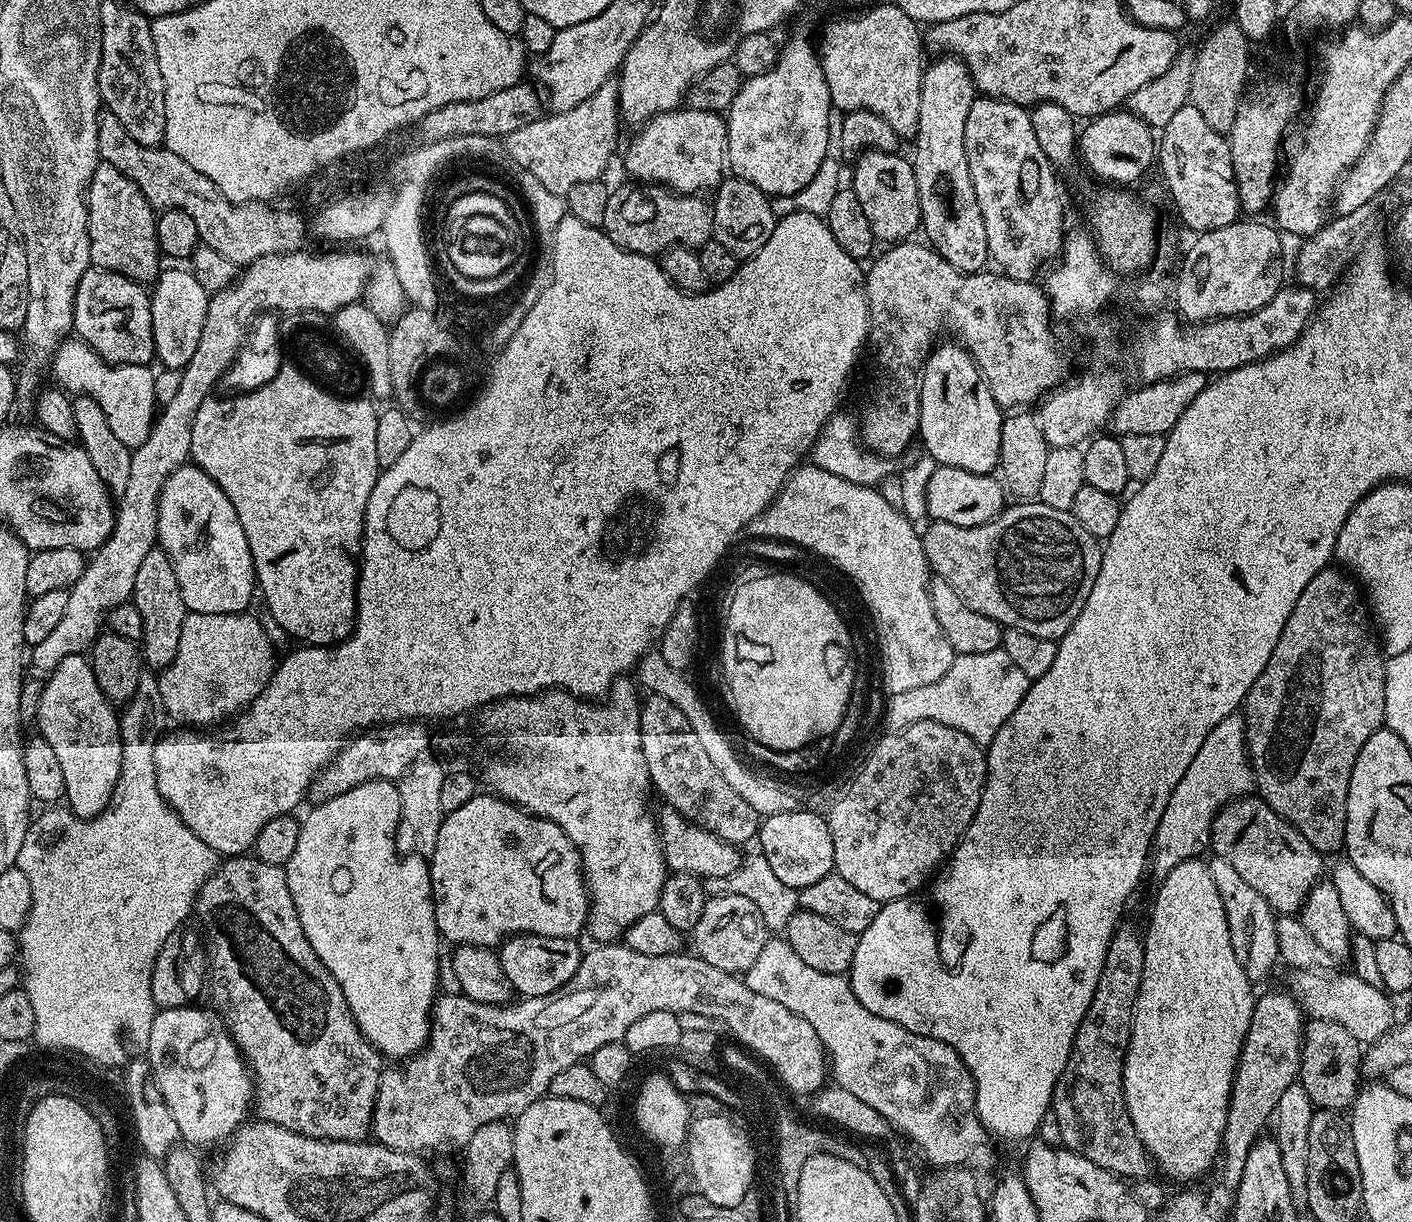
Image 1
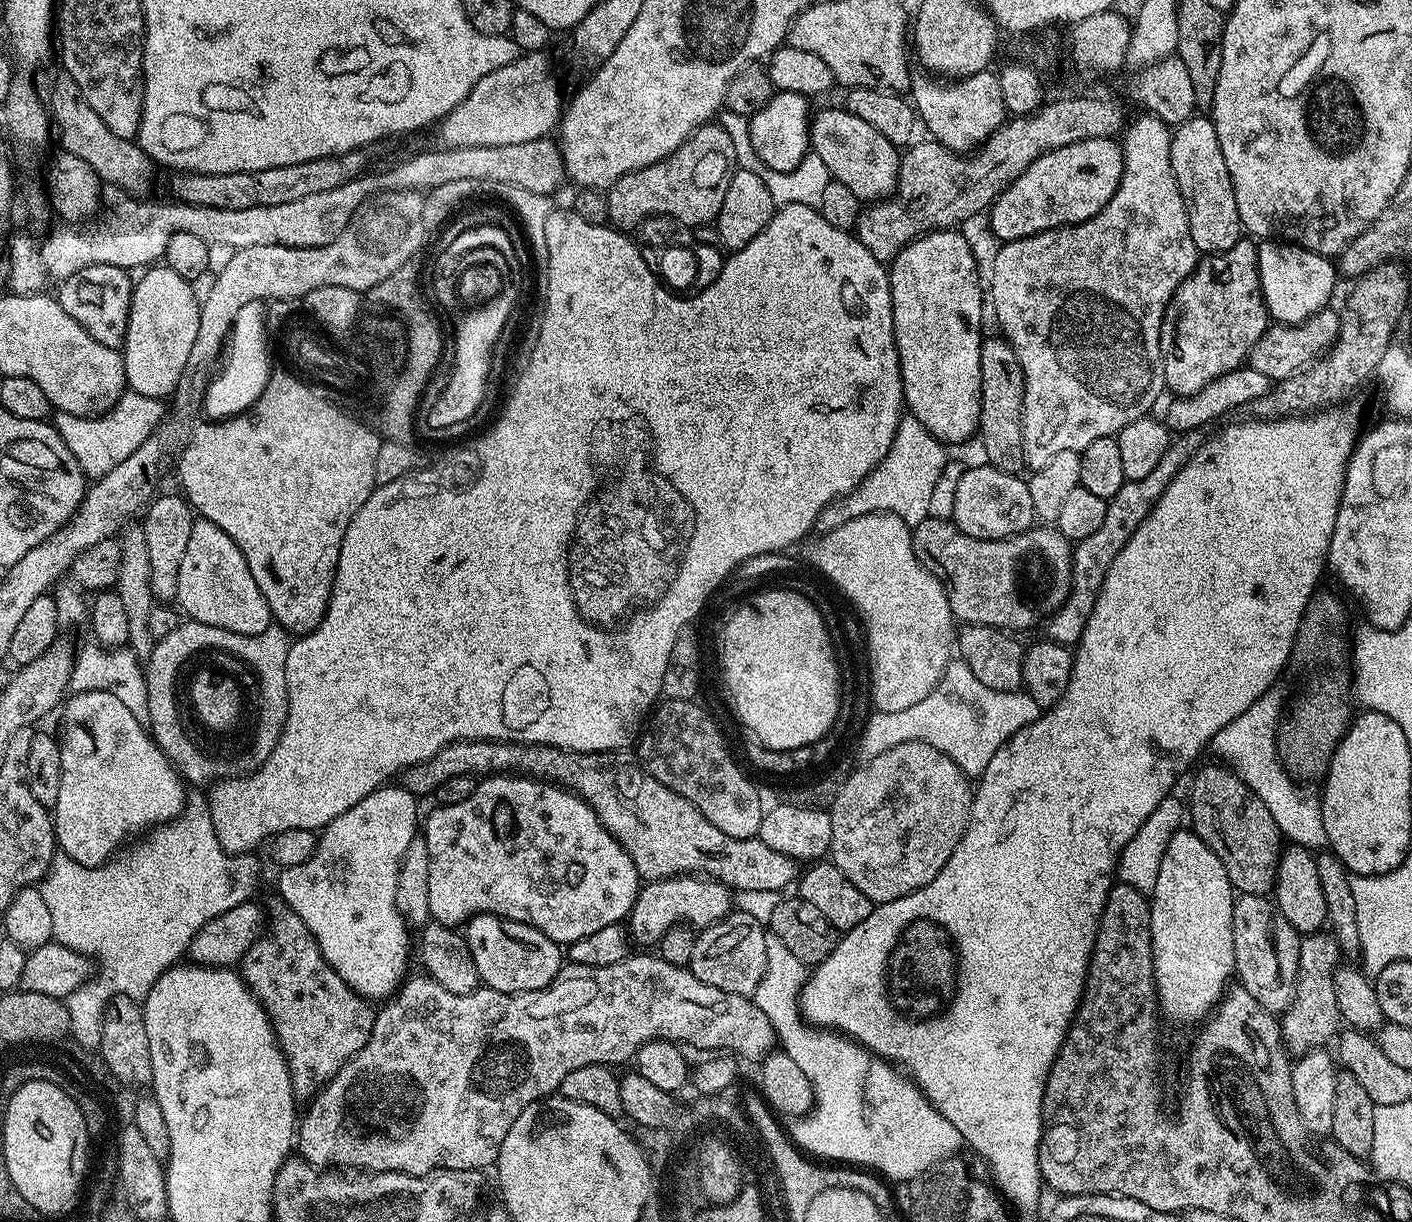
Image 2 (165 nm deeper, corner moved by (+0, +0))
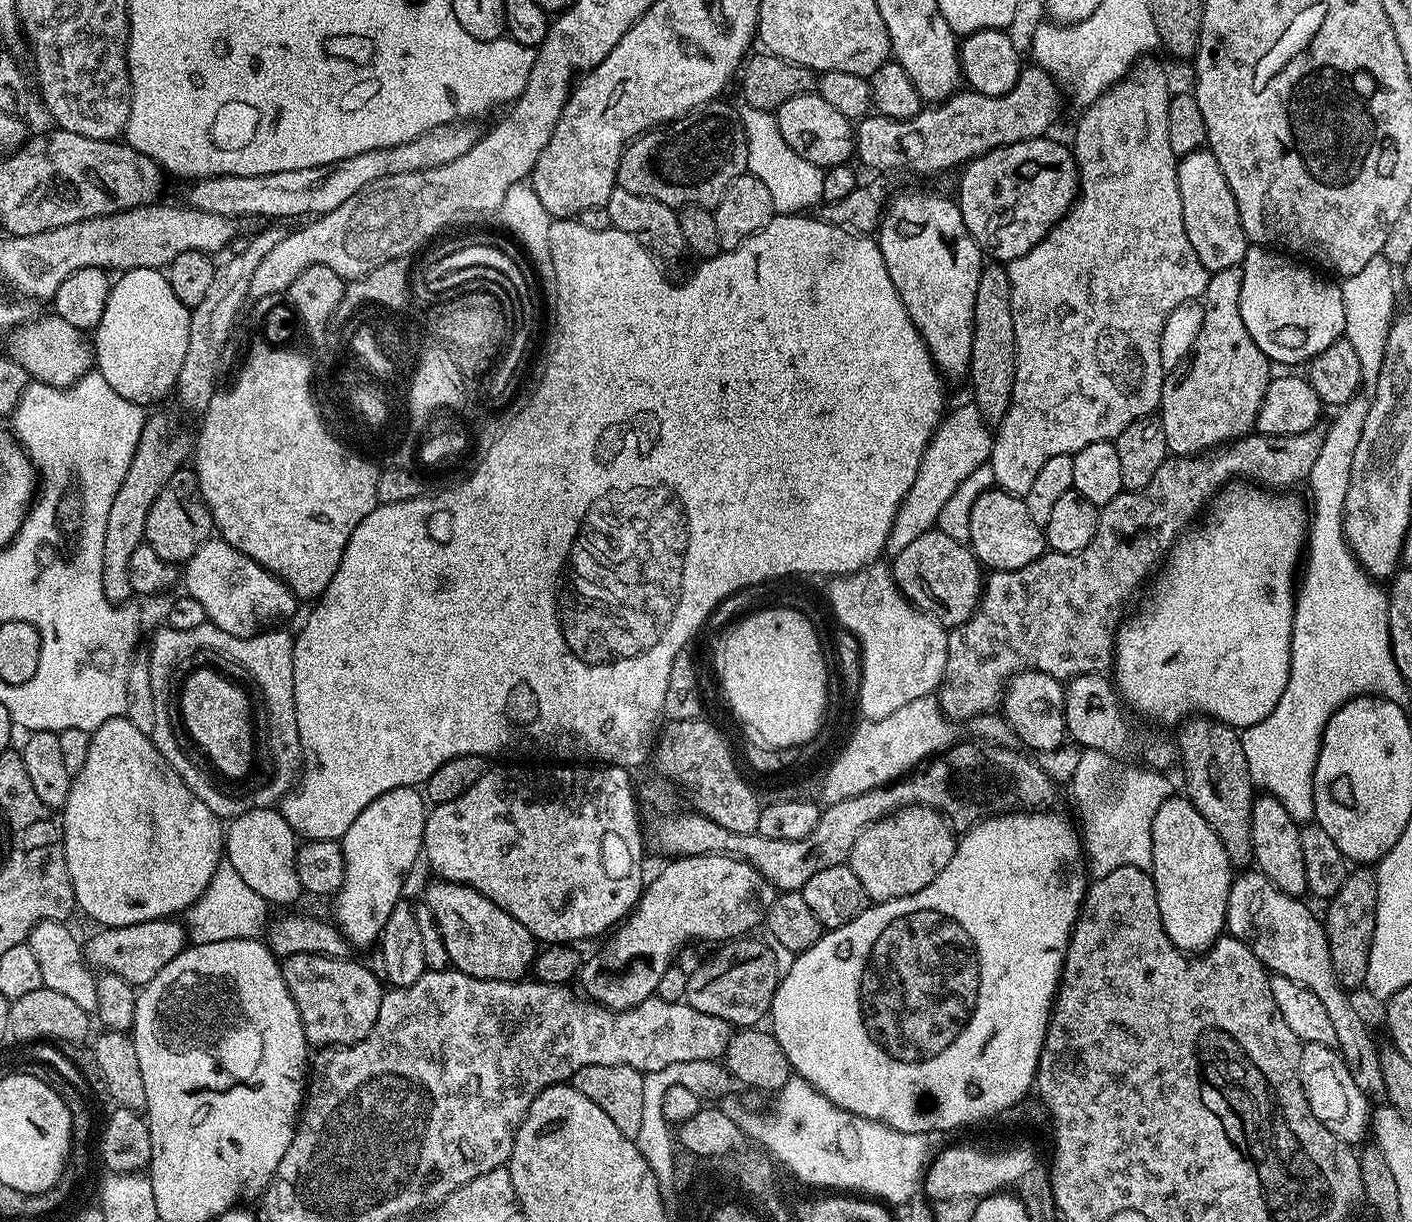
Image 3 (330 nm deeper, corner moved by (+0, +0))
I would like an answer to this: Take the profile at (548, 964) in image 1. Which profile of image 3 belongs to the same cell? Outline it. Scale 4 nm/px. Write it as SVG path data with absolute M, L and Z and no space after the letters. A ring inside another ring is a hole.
M433 879L433 884L425 890L422 896L423 903L430 906L430 914L434 914L434 922L438 926L438 934L442 936L442 942L446 946L448 963L455 971L473 976L479 980L514 980L529 975L532 962L536 959L538 951L538 941L536 937L522 926L506 910L502 910L490 898L478 894L472 888L467 888L464 884L455 884L449 880Z

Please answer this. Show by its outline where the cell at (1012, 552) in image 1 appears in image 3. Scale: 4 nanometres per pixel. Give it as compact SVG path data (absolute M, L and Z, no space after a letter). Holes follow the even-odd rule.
M939 530L924 532L901 553L891 557L890 567L894 582L908 603L935 616L941 624L955 626L975 614L986 576L971 547L954 542L950 534L942 534Z

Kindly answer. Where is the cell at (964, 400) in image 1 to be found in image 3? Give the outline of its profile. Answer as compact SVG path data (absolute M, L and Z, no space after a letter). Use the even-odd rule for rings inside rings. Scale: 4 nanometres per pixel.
M900 192L895 196L878 225L878 243L886 270L890 270L890 282L894 282L941 375L949 381L963 376L965 379L972 366L974 298L982 267L981 250L966 230L955 199L947 200L936 192Z

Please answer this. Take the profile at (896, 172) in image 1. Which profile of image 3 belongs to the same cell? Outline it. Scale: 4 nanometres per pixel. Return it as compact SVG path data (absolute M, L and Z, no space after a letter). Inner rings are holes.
M804 92L782 102L782 106L775 109L774 115L782 138L786 138L786 146L790 146L794 154L802 154L802 158L825 170L853 159L856 150L853 121L838 114L838 110L834 110L834 106L830 106L830 102L826 102L823 96Z

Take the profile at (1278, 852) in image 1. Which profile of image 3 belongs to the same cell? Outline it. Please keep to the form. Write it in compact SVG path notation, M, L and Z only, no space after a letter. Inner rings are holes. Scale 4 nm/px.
M1196 714L1179 729L1178 756L1184 760L1184 780L1188 783L1186 799L1210 822L1233 865L1244 866L1252 854L1252 801L1254 781L1246 754L1242 750L1240 732L1210 716Z

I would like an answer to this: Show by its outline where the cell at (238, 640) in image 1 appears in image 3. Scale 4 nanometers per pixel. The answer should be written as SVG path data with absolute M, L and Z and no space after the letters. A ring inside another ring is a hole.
M206 623L197 626L195 630L174 630L167 626L152 640L152 652L147 653L148 665L150 666L150 686L154 692L154 730L150 733L154 746L178 770L182 782L191 792L210 810L219 816L221 821L231 822L236 817L249 812L251 808L272 808L277 802L284 799L292 791L302 771L302 753L300 751L300 739L298 738L298 718L296 717L296 703L294 702L294 643L293 633L280 632L284 630L269 630L261 632L259 636L238 638L234 634L226 634L226 630L218 630L218 626ZM207 644L230 644L230 650L236 648L254 648L254 652L246 652L246 662L242 666L256 666L264 664L264 680L266 680L266 692L268 692L268 708L272 708L272 727L276 733L276 745L280 750L280 757L276 765L280 767L280 776L276 776L276 784L269 792L254 792L246 798L238 798L235 794L228 796L219 792L214 785L208 781L208 776L202 769L196 768L196 764L183 752L172 729L172 720L168 717L168 687L172 684L172 671L179 666L180 660L187 656L206 653ZM288 732L288 736L286 733Z

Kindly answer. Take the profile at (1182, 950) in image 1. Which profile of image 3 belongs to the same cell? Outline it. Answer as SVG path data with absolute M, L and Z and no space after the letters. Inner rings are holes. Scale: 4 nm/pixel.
M1175 794L1162 802L1154 816L1151 873L1158 894L1158 914L1162 914L1162 926L1174 946L1189 954L1207 952L1225 931L1228 922L1228 899L1234 879L1234 865L1210 822L1206 822L1206 818L1202 818L1202 814L1198 814L1196 807L1183 795Z

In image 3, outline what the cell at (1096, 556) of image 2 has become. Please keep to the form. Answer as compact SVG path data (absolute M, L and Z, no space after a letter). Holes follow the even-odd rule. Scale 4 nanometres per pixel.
M1320 426L1289 436L1249 434L1199 456L1169 455L1162 466L1158 466L1158 474L1150 478L1145 488L1140 488L1137 492L1122 491L1118 498L1099 509L1098 530L1086 550L1074 554L1048 550L1037 560L1018 570L989 571L975 614L948 632L946 670L938 689L940 711L953 722L971 721L975 717L991 713L995 709L992 707L1001 703L1008 677L1015 672L1025 672L1027 668L1050 674L1061 682L1091 672L1107 673L1114 664L1116 630L1125 619L1124 607L1143 586L1144 579L1155 568L1157 570L1171 551L1172 545L1193 523L1191 520L1201 511L1200 516L1209 501L1232 482L1227 480L1242 476L1238 478L1247 478L1268 490L1291 489L1288 488L1291 484L1296 484L1299 480L1300 483L1307 481L1310 470L1314 470L1314 461L1322 450L1324 434L1325 429Z

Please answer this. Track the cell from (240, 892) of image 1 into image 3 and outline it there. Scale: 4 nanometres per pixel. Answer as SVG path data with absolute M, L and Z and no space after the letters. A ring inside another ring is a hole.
M294 954L282 960L286 986L294 998L294 1006L298 1006L298 1014L302 1018L304 1033L312 1046L343 1046L357 1044L370 1034L378 1018L378 1010L382 1006L386 988L381 977L376 976L364 964L355 964L352 958L339 960L318 954Z

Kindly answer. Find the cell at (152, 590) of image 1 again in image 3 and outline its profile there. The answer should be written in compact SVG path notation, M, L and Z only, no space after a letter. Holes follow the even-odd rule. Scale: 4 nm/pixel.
M181 470L174 473L158 498L154 498L154 506L150 506L144 531L145 541L154 550L154 554L158 554L158 558L180 566L210 539L213 532L212 515L200 493L195 471Z

